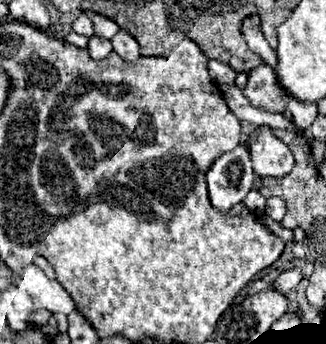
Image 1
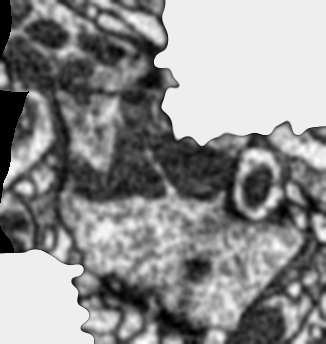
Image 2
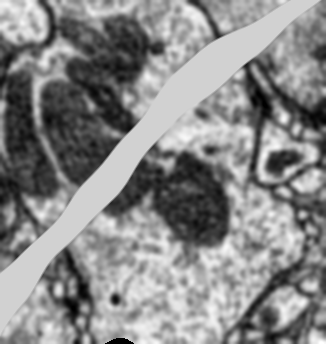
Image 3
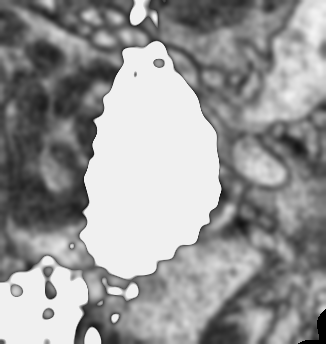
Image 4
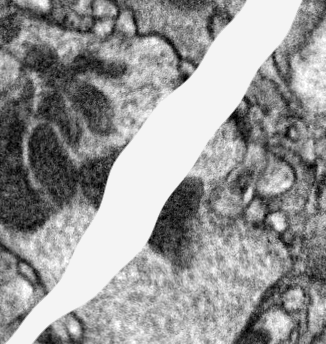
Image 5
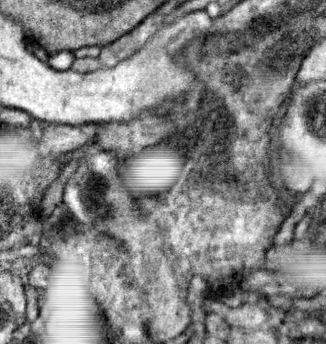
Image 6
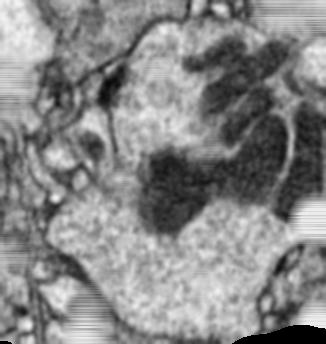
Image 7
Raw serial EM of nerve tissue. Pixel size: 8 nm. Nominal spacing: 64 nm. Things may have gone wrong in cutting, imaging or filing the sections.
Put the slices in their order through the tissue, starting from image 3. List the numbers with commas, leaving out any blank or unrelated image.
3, 7, 5, 1, 4, 2, 6

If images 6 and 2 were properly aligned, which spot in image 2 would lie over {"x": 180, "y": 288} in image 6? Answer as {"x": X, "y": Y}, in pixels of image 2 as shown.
{"x": 167, "y": 288}

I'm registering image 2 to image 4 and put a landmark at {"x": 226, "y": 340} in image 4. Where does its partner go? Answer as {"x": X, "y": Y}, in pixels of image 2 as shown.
{"x": 271, "y": 322}

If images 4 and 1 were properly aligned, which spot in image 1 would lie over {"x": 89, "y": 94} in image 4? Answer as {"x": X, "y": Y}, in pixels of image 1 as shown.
{"x": 81, "y": 105}

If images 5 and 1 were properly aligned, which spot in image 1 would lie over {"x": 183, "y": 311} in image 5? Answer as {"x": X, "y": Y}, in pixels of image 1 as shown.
{"x": 164, "y": 282}

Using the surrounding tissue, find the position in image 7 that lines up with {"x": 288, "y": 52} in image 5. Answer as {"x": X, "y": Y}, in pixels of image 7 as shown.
{"x": 64, "y": 17}

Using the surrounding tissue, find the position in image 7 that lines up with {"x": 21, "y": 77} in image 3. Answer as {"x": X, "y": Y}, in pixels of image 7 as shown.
{"x": 308, "y": 119}

